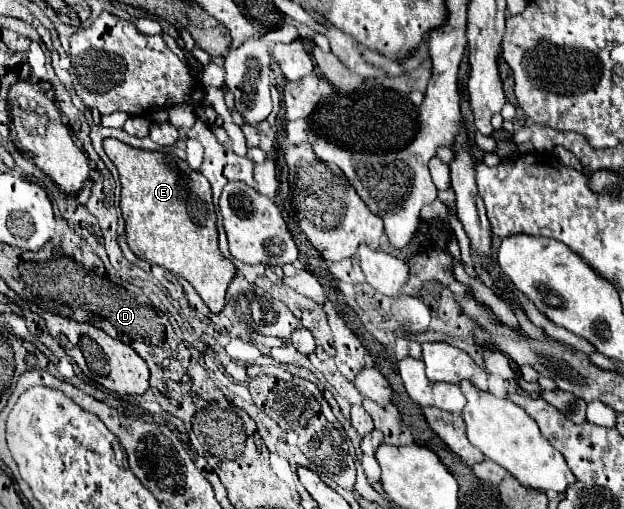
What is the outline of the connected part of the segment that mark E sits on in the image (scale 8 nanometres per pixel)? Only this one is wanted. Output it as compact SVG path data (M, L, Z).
M116 138L104 140L104 152L120 172L120 208L126 220L126 242L130 250L138 258L186 278L204 304L212 312L220 312L236 266L218 250L216 214L208 180L176 154L134 148Z

